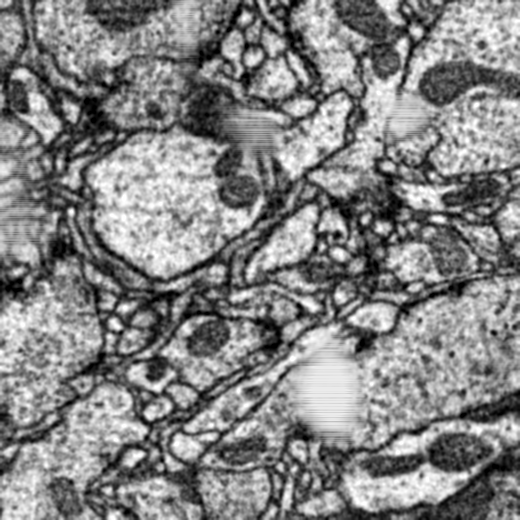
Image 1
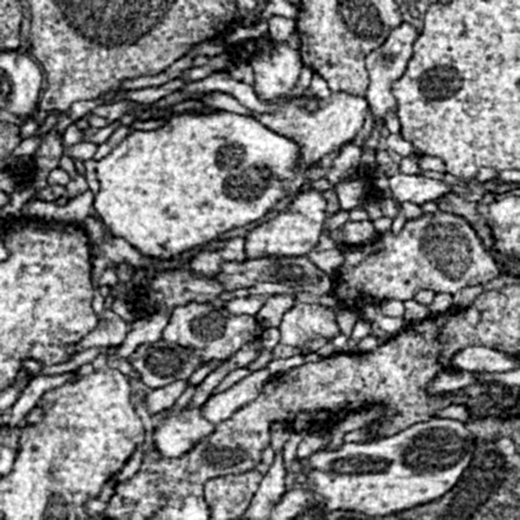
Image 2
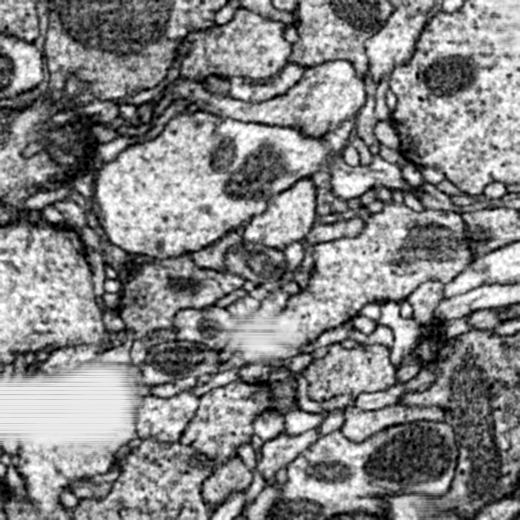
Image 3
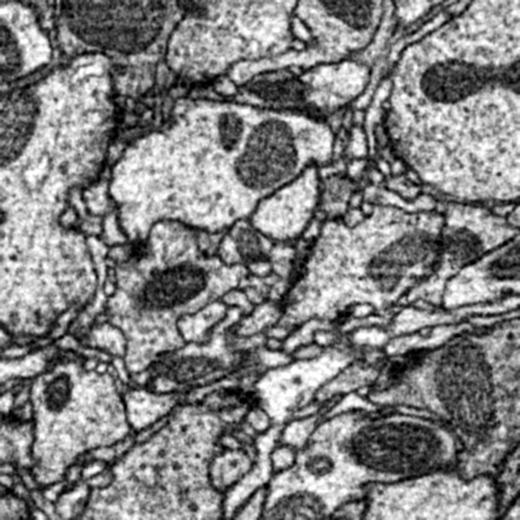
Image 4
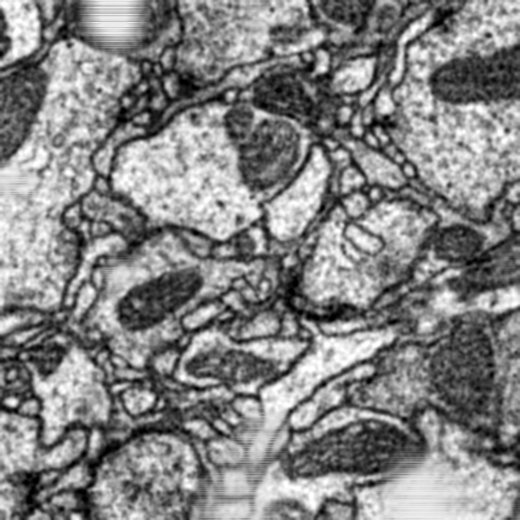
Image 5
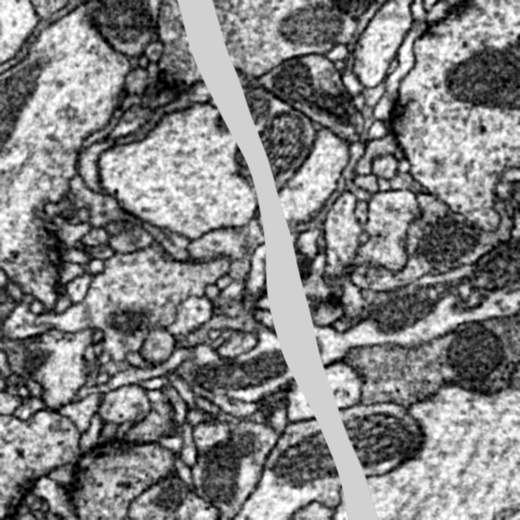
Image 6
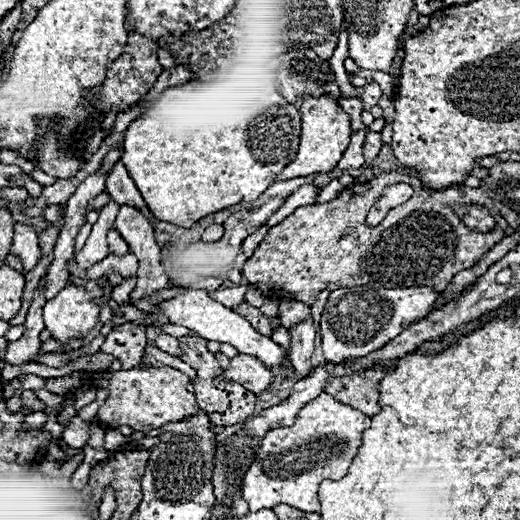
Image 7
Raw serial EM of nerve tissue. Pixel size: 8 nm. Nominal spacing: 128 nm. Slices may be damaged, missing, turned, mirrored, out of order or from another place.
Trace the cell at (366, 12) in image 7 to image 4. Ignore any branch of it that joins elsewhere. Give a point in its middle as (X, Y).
(330, 87)

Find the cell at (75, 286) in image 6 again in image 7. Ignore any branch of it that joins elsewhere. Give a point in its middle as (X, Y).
(97, 247)

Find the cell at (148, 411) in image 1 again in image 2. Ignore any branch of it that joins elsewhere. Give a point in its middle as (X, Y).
(159, 400)

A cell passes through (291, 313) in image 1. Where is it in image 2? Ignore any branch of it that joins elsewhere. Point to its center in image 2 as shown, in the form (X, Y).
(271, 315)

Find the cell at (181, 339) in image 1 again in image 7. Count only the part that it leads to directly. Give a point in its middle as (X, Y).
(196, 311)

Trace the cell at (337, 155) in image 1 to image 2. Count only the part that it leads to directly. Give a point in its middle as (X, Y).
(385, 66)

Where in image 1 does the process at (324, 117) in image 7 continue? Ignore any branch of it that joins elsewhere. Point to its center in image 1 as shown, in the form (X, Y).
(295, 241)

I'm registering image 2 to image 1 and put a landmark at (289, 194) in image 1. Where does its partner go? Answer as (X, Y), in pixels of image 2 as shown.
(289, 199)

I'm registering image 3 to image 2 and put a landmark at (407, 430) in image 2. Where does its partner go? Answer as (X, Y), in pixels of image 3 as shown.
(405, 432)

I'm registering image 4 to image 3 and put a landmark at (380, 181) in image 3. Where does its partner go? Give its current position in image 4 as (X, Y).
(375, 185)

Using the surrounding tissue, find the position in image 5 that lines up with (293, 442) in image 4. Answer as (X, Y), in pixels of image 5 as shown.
(289, 442)

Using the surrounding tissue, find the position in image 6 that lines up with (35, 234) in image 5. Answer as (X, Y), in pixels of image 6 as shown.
(16, 242)

